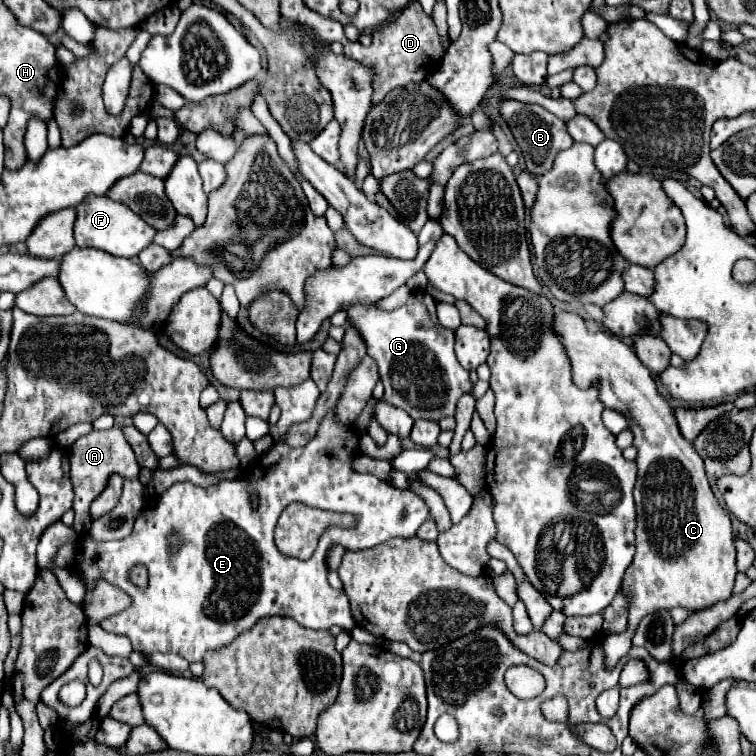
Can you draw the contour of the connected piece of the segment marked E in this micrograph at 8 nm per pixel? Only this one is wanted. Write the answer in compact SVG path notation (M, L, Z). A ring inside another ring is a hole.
M306 379L304 383L294 385L294 387L276 387L276 389L274 389L274 395L276 395L278 407L282 409L280 421L270 427L270 437L272 437L274 445L270 447L270 451L266 451L264 455L260 455L260 459L248 469L248 475L244 473L244 475L242 475L240 479L236 479L236 481L220 481L218 485L212 485L212 487L206 487L206 489L204 489L204 487L198 487L198 485L194 485L194 483L190 483L190 481L174 483L170 489L166 489L162 495L156 497L156 505L148 505L146 509L140 511L140 515L138 515L138 519L136 519L136 527L134 527L134 531L132 531L132 535L130 535L128 539L124 539L124 541L110 541L110 543L96 543L96 541L92 541L90 537L84 537L82 545L78 545L78 553L76 553L76 575L80 577L80 581L82 581L82 585L86 587L86 591L92 591L92 589L96 587L96 583L98 583L100 579L104 579L104 581L108 581L110 585L120 587L122 591L126 591L126 593L132 597L132 605L130 605L126 611L122 611L120 615L114 615L114 617L110 617L110 619L102 619L99 625L104 631L108 631L108 633L126 635L126 637L132 641L134 651L140 651L140 653L144 653L146 657L150 657L152 653L176 653L176 655L180 655L180 657L184 657L184 659L188 659L188 661L202 661L202 657L204 657L204 653L206 653L208 649L220 649L220 647L232 643L232 639L236 639L236 635L240 635L242 631L246 631L248 627L252 627L260 617L270 617L270 615L292 617L294 621L298 621L302 627L308 627L308 629L330 629L332 625L340 625L344 631L350 631L351 637L355 641L366 644L375 643L376 637L374 637L374 635L362 629L359 625L354 627L354 619L352 619L352 615L350 615L350 605L348 605L346 593L344 593L344 591L336 591L336 589L330 587L330 583L328 583L328 579L326 579L326 575L328 575L326 553L328 553L328 549L330 549L330 545L336 545L336 543L342 545L342 547L346 547L346 549L364 549L364 547L374 547L374 545L378 545L378 543L384 543L384 541L388 541L388 539L392 539L392 537L412 537L412 535L416 535L418 527L428 519L428 507L426 507L424 499L422 499L418 493L410 491L410 489L404 489L404 491L402 491L402 489L396 489L396 487L392 487L392 485L388 485L388 483L384 483L384 481L380 481L380 479L376 479L376 477L372 477L372 475L362 475L362 473L354 471L354 465L352 465L352 463L354 463L354 457L360 453L360 435L356 435L356 431L352 429L350 423L342 423L342 421L338 419L336 409L330 409L330 411L322 417L322 421L320 421L320 425L318 425L318 431L316 431L316 437L314 437L306 447L294 449L294 447L290 447L290 445L286 443L286 433L288 433L288 429L290 429L292 425L302 423L302 421L306 421L306 419L310 419L310 417L314 415L314 407L316 407L316 401L318 401L318 397L320 397L320 391L318 391L318 387L316 387L316 383L314 383L312 379ZM250 491L258 491L258 505L260 505L260 507L258 507L256 511L252 509ZM294 501L306 503L306 505L312 505L312 507L318 507L318 509L326 509L326 511L358 513L358 515L360 515L360 521L358 521L356 529L334 529L334 527L328 529L328 533L322 537L322 543L318 545L318 549L314 551L314 555L312 555L308 561L300 561L300 559L296 559L296 557L286 557L286 555L282 555L282 553L276 549L276 545L274 545L274 529L276 529L278 517L280 517L280 513L284 511L284 507L286 507L288 503L294 503ZM170 535L178 535L178 537L182 539L182 543L180 543L180 547L178 547L176 551L174 551L172 545L170 545ZM134 565L144 565L144 567L148 569L148 577L150 577L150 579L148 579L148 585L146 585L144 589L132 587L132 581L130 581L128 575L130 575L130 571L132 571Z

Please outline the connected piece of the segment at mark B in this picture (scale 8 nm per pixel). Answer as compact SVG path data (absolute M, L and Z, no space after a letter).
M502 101L500 103L500 115L508 123L516 143L522 149L526 169L532 175L542 175L548 171L554 163L554 157L558 151L566 149L568 145L574 143L574 139L564 131L564 121L546 111L542 105L530 105L530 103L520 103L520 101Z

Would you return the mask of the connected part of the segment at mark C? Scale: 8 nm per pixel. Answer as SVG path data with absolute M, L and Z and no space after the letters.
M570 311L554 313L552 329L556 337L562 341L566 355L572 363L572 381L580 389L590 389L596 385L598 399L606 409L615 409L628 417L628 429L634 433L632 445L636 447L636 465L638 465L638 477L634 485L634 501L636 501L636 513L638 513L638 525L636 525L636 555L626 569L622 591L632 595L630 605L630 619L628 619L628 631L618 635L602 637L602 649L604 649L604 665L616 667L616 663L628 655L630 651L630 639L636 623L660 607L674 609L674 607L686 607L688 611L698 611L704 607L710 607L716 601L726 601L732 595L734 577L736 577L736 549L734 549L734 533L728 513L720 507L718 499L714 497L702 457L694 449L694 445L684 439L680 433L680 427L674 417L674 409L668 405L668 401L660 395L658 385L652 377L652 373L638 361L634 351L622 343L616 337L610 337L606 331L594 331L588 333L588 327L584 319Z

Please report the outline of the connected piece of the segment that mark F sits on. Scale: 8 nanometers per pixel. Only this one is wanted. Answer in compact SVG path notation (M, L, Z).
M88 195L82 203L76 205L76 221L74 221L74 239L78 247L96 247L116 257L136 257L144 247L152 243L156 229L144 219L140 219L130 207L124 203L116 203L110 197Z

